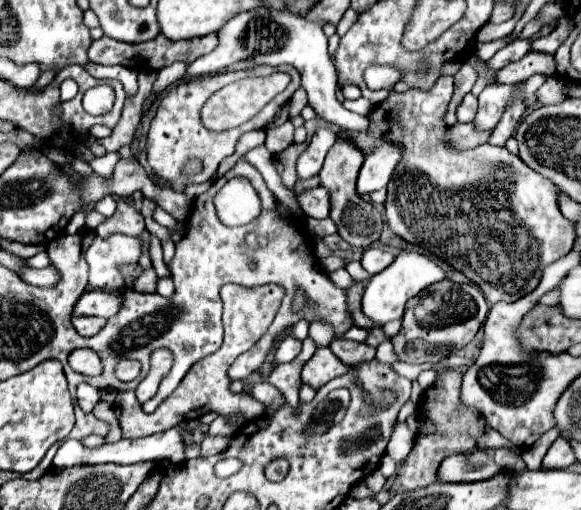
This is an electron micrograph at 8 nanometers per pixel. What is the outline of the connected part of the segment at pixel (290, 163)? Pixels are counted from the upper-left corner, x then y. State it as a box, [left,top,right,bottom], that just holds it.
[273,142,306,188]

